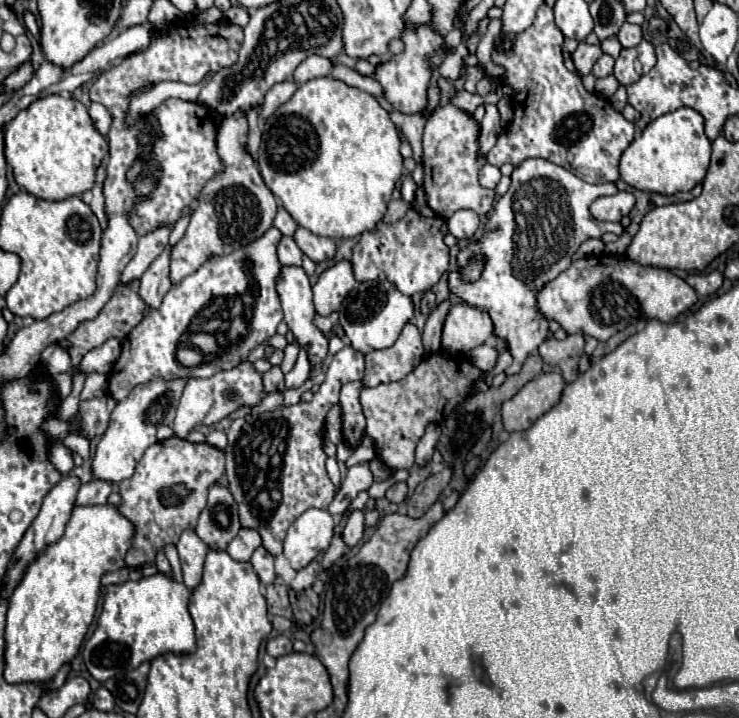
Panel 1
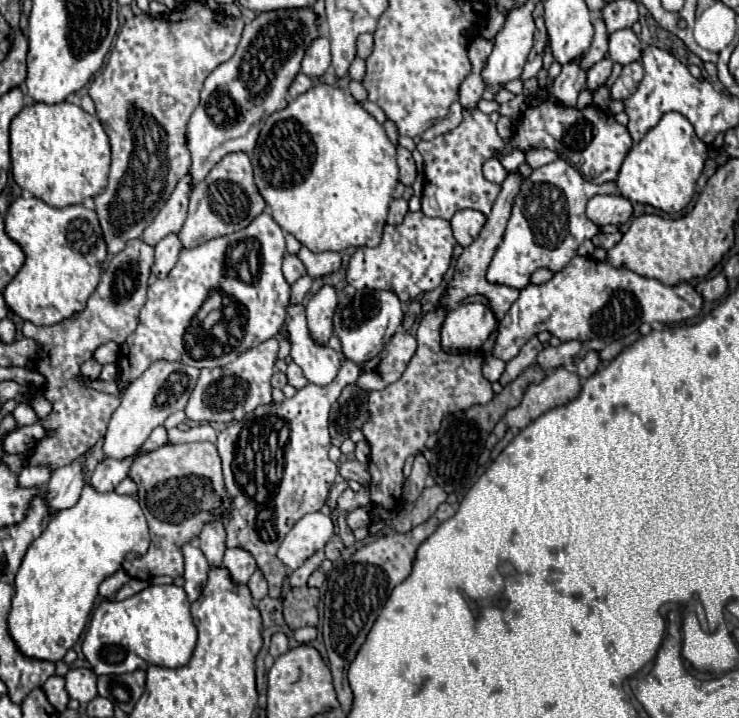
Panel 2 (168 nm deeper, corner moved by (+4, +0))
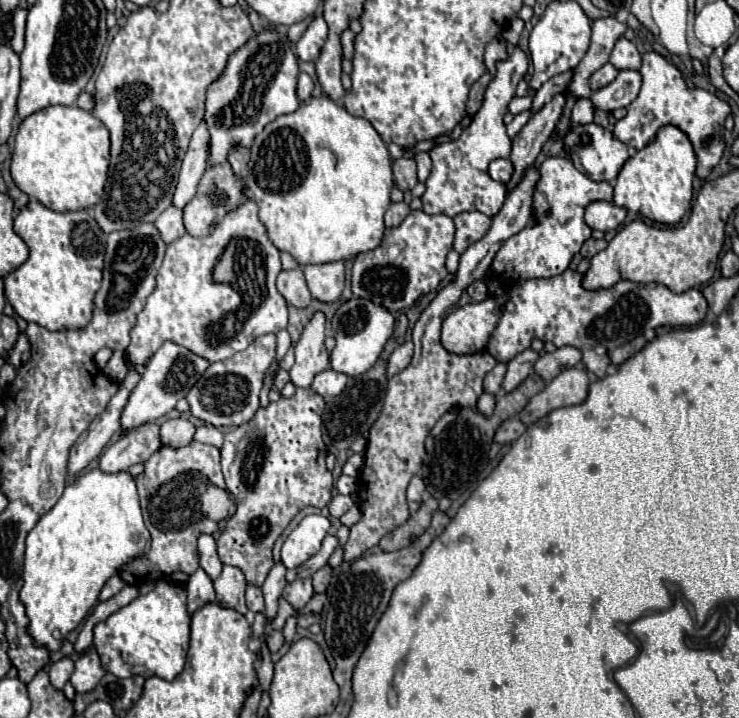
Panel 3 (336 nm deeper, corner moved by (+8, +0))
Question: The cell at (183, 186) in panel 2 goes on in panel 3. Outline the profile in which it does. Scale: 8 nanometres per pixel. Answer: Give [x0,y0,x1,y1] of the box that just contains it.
[173,122,209,208]

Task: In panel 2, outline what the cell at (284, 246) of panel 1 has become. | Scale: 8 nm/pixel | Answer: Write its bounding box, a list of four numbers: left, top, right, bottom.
[283,254,305,284]

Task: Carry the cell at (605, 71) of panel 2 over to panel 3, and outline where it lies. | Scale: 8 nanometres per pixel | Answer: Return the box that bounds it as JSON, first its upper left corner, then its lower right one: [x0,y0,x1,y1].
[589,64,619,92]

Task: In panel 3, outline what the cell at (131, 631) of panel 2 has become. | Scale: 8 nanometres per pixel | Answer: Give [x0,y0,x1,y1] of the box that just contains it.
[93,580,189,680]

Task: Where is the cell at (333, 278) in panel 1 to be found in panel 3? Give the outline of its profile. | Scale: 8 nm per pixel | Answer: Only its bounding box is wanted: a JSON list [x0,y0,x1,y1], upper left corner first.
[291,310,329,388]

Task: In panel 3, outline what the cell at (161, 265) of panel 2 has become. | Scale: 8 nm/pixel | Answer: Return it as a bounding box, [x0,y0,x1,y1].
[155,206,185,244]

